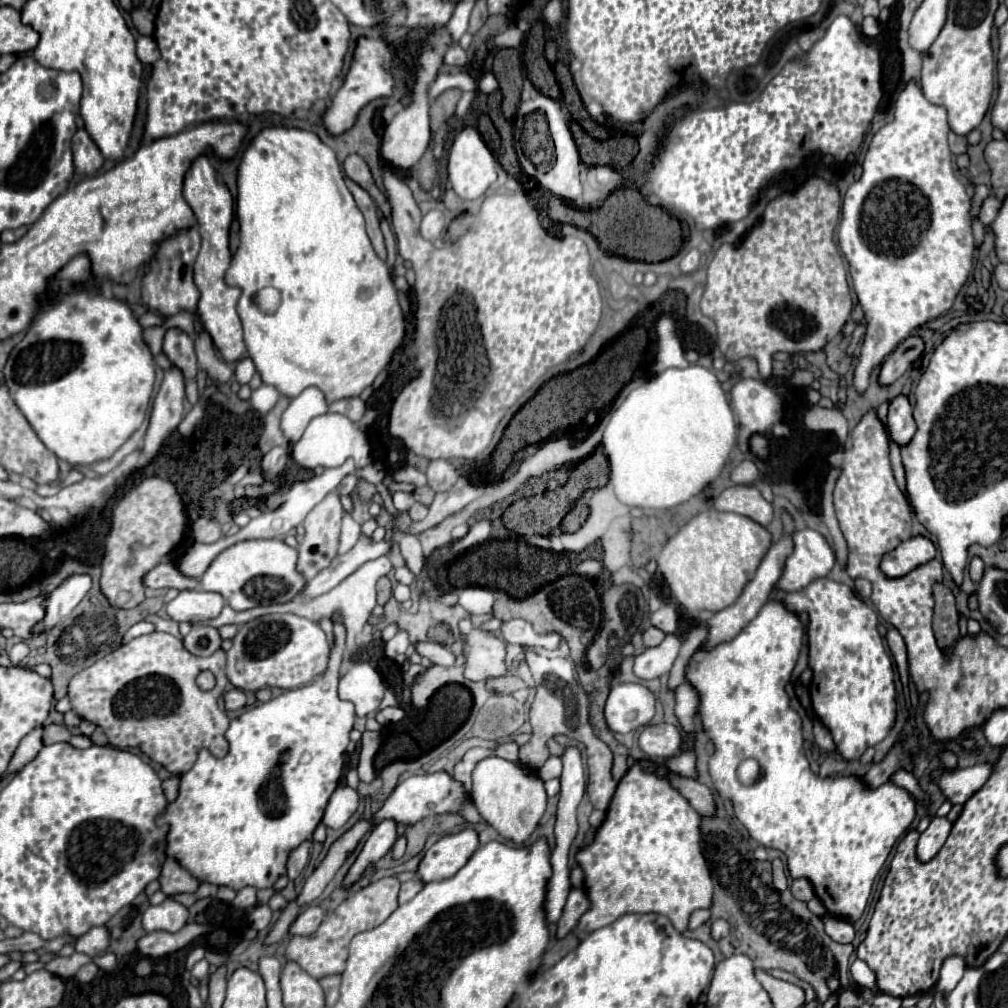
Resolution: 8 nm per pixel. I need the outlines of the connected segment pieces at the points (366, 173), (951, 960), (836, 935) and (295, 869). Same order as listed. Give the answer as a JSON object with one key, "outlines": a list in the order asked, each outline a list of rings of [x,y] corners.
{"outlines":[[[[349,155],[345,161],[343,161],[343,171],[345,171],[345,175],[351,179],[351,181],[355,181],[359,187],[363,187],[367,193],[371,193],[371,197],[375,199],[375,201],[381,201],[381,191],[377,189],[377,185],[375,185],[375,181],[373,181],[373,175],[371,175],[371,171],[369,171],[369,165],[365,163],[365,159],[363,157],[359,157],[359,155]]],[[[949,955],[945,961],[943,961],[943,967],[941,967],[941,975],[939,975],[939,989],[941,993],[949,993],[957,981],[963,977],[963,971],[965,971],[965,959],[961,955]]],[[[823,917],[825,921],[825,933],[837,941],[837,943],[853,943],[855,939],[855,931],[853,925],[841,919],[833,919],[833,917]]],[[[303,843],[303,845],[299,845],[299,847],[289,855],[289,877],[291,877],[291,879],[295,879],[295,877],[303,871],[303,867],[307,865],[309,845],[311,845],[311,843]]]]}

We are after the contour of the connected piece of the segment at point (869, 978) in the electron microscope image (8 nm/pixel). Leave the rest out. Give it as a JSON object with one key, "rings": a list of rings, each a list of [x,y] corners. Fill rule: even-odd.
{"rings":[[[857,959],[851,965],[851,977],[855,983],[859,983],[861,987],[867,987],[871,991],[879,991],[877,989],[877,975],[873,973],[873,969],[869,969],[869,965],[865,965],[865,961]]]}

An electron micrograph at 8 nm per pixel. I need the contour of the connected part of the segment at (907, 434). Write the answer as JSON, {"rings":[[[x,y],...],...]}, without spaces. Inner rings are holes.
{"rings":[[[897,395],[889,403],[889,431],[897,445],[909,443],[915,433],[915,421],[911,415],[911,403],[905,395]]]}

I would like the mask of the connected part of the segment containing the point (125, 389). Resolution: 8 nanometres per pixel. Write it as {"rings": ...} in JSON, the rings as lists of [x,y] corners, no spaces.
{"rings":[[[85,255],[67,263],[55,283],[55,305],[47,307],[31,325],[27,335],[13,347],[5,365],[5,383],[21,413],[27,417],[39,439],[49,451],[71,465],[89,465],[109,459],[143,423],[155,383],[153,355],[143,343],[141,325],[129,305],[107,299],[99,291],[91,297],[77,289],[81,281],[91,279],[89,259]]]}

